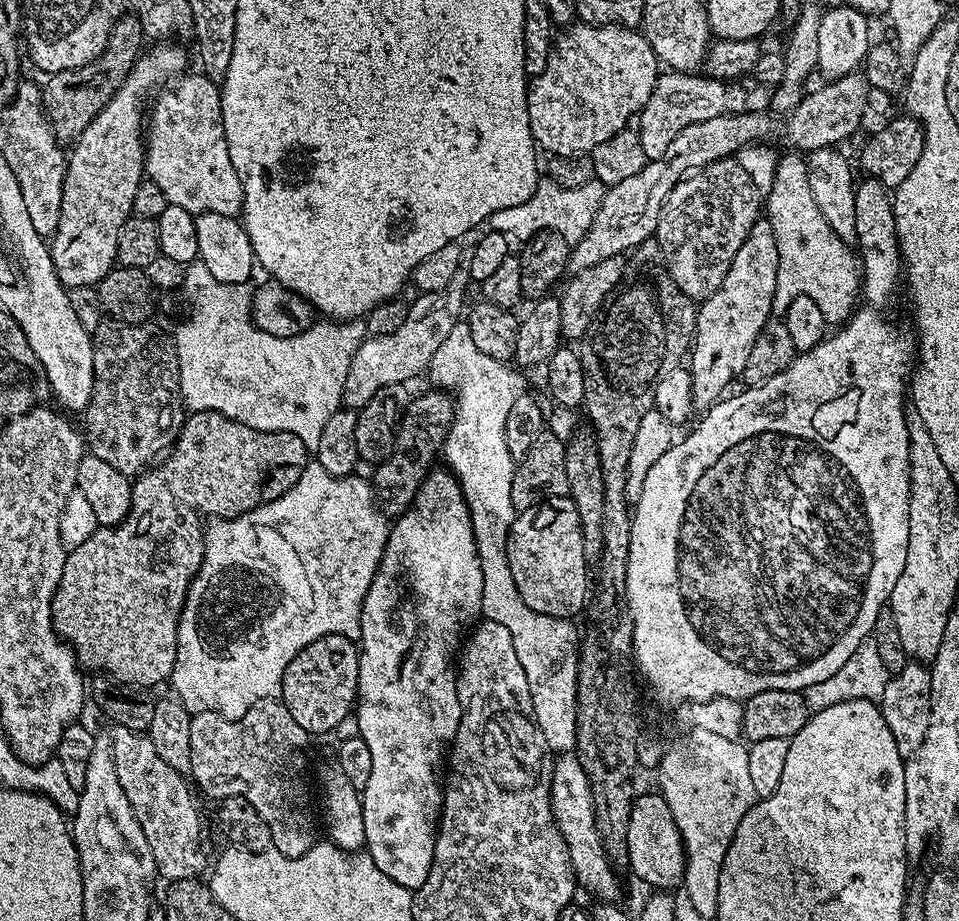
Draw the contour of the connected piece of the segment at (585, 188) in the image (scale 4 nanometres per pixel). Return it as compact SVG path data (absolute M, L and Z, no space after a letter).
M597 178L574 188L560 187L551 180L544 180L537 185L535 194L526 202L508 207L506 210L498 210L498 212L512 214L512 226L506 234L514 240L516 238L520 240L519 242L527 242L540 231L553 231L562 234L562 238L566 238L568 244L573 246L589 232L607 189L607 185Z

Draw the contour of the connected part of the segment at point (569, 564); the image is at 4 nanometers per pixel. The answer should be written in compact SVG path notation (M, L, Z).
M571 495L550 496L525 512L517 512L516 520L508 531L508 561L518 592L530 610L538 610L538 614L565 618L576 618L576 615L579 617L585 611L586 601L590 596L590 561L584 553L578 507Z

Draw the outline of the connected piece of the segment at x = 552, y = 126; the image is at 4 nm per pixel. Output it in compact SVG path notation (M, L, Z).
M572 22L563 29L564 32L555 37L552 42L552 48L548 51L548 61L546 66L540 72L535 73L534 79L528 84L528 121L530 122L530 130L532 137L536 140L537 145L541 149L544 148L556 158L580 158L585 154L590 154L599 143L613 138L620 131L627 129L630 122L628 119L635 117L640 109L644 107L644 103L650 98L650 94L654 90L658 79L658 61L654 50L650 46L650 42L644 36L643 31L633 30L630 28L617 28L615 26L597 26L594 24L586 24L583 22Z

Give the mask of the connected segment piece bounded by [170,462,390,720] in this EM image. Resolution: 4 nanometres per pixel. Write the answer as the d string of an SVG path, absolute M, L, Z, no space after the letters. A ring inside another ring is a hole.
M309 462L302 470L300 481L290 490L286 490L284 500L276 500L276 504L268 504L268 508L260 508L260 512L252 512L252 516L236 520L236 524L216 524L216 528L208 532L208 556L192 577L188 591L184 595L183 607L180 609L176 626L176 657L170 677L175 698L192 714L217 712L225 720L242 718L246 710L250 710L250 706L279 697L286 666L290 666L293 658L310 642L323 636L345 636L353 642L359 641L360 611L370 590L370 582L380 565L390 528L387 523L382 522L371 483L367 479L359 480L358 477L356 474L347 478L332 476L319 462Z

